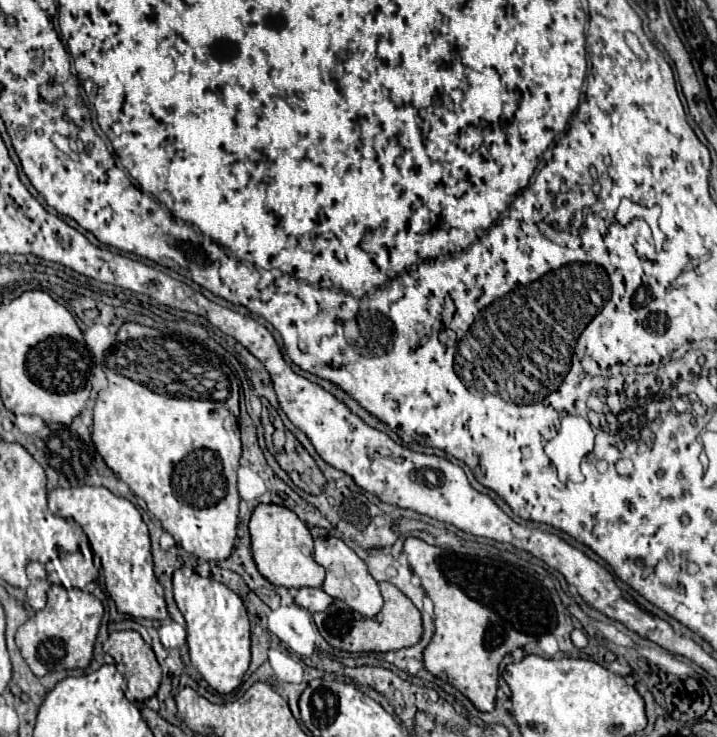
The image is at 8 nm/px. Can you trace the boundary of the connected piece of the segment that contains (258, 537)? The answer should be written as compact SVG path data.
M257 504L251 522L251 552L257 564L257 570L275 586L301 588L301 586L319 586L323 582L323 568L313 560L313 538L305 522L301 522L295 512L277 504Z

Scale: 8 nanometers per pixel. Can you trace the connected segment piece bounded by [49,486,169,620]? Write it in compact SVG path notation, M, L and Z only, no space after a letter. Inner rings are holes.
M103 486L57 488L49 494L49 510L55 516L75 520L83 528L93 546L93 552L101 558L105 588L121 614L153 620L165 620L169 616L159 582L153 574L153 556L147 524L129 500L115 496Z

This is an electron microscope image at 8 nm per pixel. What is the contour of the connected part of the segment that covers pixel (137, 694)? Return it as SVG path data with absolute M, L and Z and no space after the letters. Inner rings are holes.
M135 630L111 632L103 650L115 658L115 662L123 662L127 676L127 698L131 702L143 702L159 690L161 668L151 650L143 642L143 638Z

